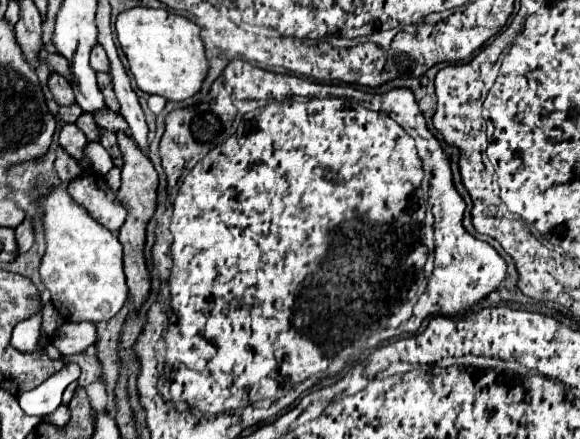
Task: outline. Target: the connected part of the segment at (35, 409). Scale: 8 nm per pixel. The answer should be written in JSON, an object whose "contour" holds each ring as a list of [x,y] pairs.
{"contour":[[[66,364],[60,372],[56,372],[54,376],[50,376],[36,390],[30,390],[30,392],[20,394],[16,400],[18,400],[20,408],[28,416],[44,416],[44,414],[50,414],[50,412],[54,412],[60,406],[62,394],[66,390],[66,386],[70,382],[78,380],[78,376],[80,376],[80,366],[78,364]]]}

